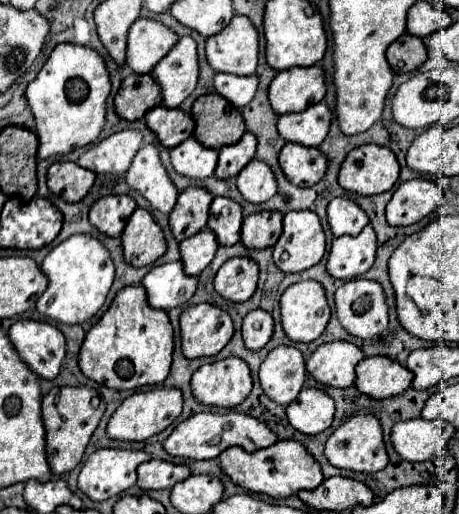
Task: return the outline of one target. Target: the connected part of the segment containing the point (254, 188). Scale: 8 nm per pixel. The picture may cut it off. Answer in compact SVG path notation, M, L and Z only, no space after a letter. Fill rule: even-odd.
M256 157L240 171L238 187L244 199L250 203L264 203L278 191L278 183L270 165Z

